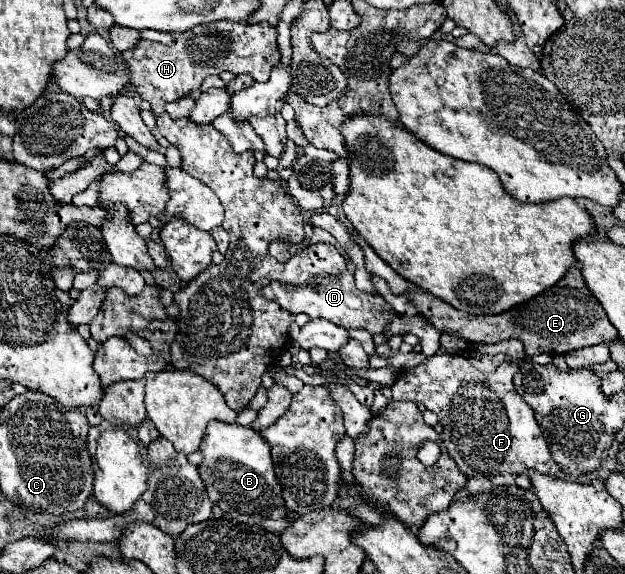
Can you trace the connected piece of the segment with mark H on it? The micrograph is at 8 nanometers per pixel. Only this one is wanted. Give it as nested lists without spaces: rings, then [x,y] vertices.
[[[214,21],[196,25],[184,33],[172,33],[170,45],[160,45],[154,41],[138,41],[136,47],[122,51],[122,57],[134,73],[134,83],[142,99],[150,101],[152,113],[164,113],[164,103],[180,99],[196,91],[202,81],[210,75],[220,75],[222,71],[232,71],[236,75],[246,73],[254,81],[268,81],[272,67],[280,61],[280,51],[276,45],[276,27],[268,23],[234,23],[234,21]]]

